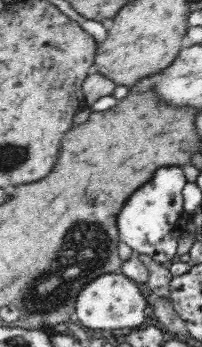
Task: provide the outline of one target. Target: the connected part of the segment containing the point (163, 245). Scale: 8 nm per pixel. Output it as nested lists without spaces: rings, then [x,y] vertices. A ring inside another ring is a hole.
[[[159,167],[148,183],[142,185],[129,195],[124,202],[120,213],[116,215],[119,241],[124,241],[132,248],[134,255],[149,255],[158,263],[172,263],[178,249],[180,236],[185,235],[186,229],[180,225],[180,219],[184,215],[183,188],[186,185],[186,177],[182,167]]]

